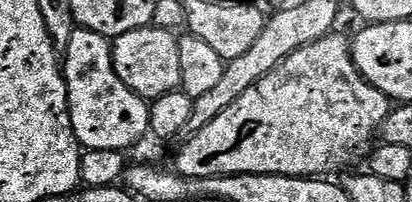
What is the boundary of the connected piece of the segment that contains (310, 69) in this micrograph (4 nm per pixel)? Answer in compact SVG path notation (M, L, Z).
M331 33L325 35L322 39L317 39L315 43L310 43L308 46L299 49L296 53L292 53L283 63L276 65L276 69L272 69L272 73L268 73L259 83L252 85L252 89L248 89L248 93L244 93L244 97L232 101L232 105L228 109L224 109L224 113L220 113L220 117L216 117L216 121L208 121L208 125L204 125L204 129L200 129L200 133L189 136L185 140L187 143L179 149L178 156L174 159L173 170L186 178L212 178L214 176L236 174L322 177L330 173L326 171L334 171L337 167L342 167L345 163L352 162L357 157L358 151L364 150L363 152L365 152L371 146L370 138L373 135L375 138L379 134L382 122L389 117L392 110L392 100L384 93L380 93L380 89L373 87L359 73L354 64L353 57L350 56L351 40L349 38L345 39L344 36L338 34Z

